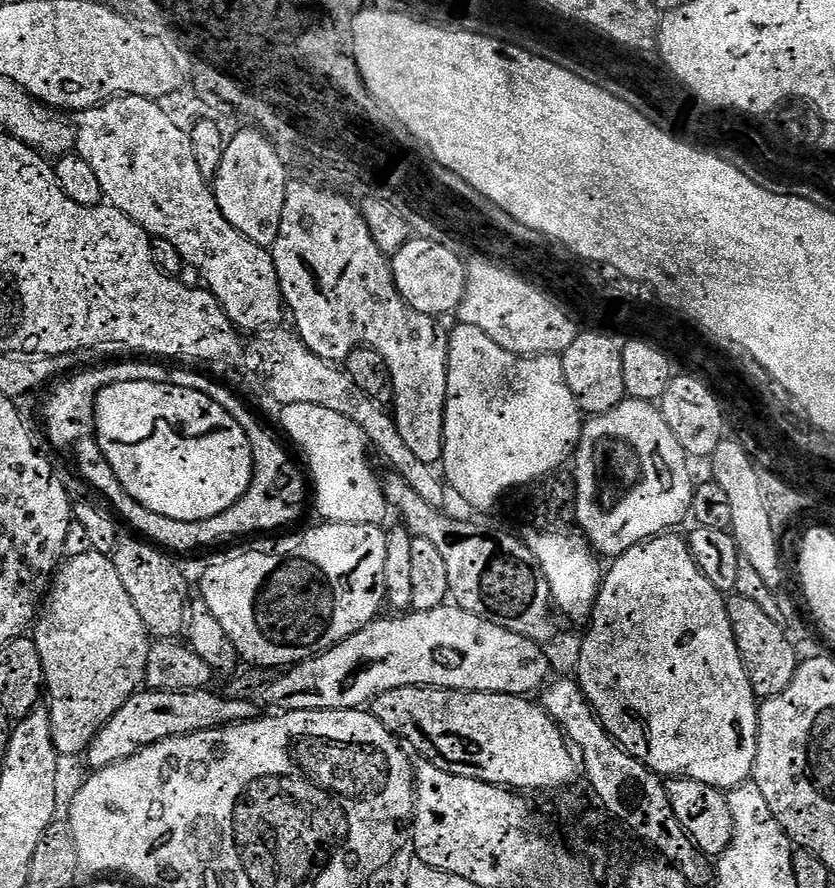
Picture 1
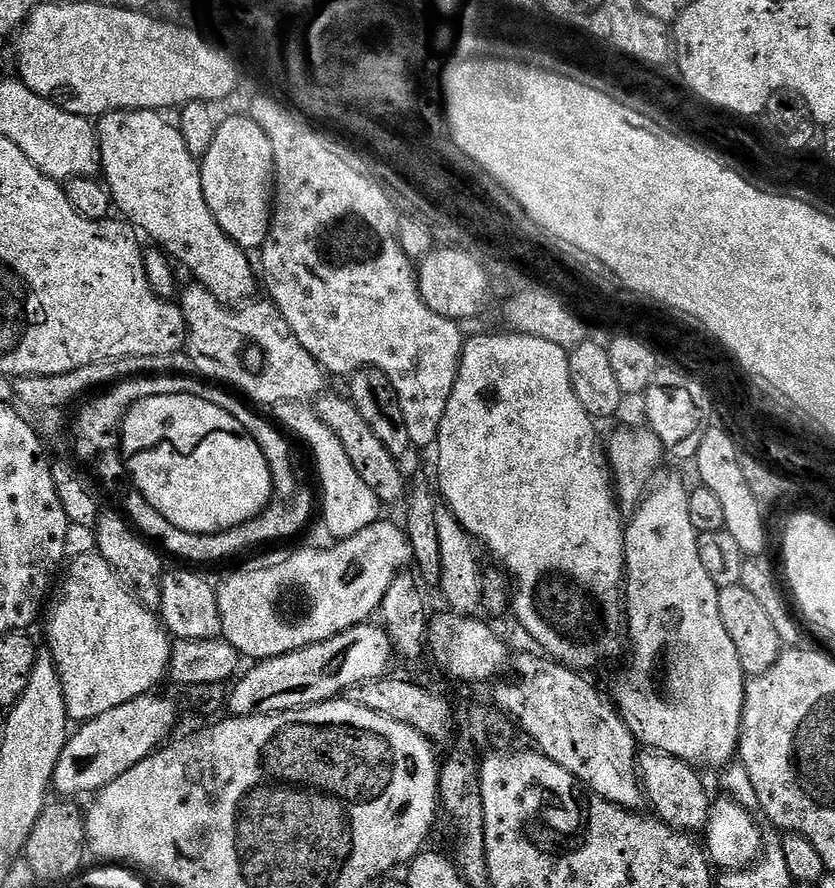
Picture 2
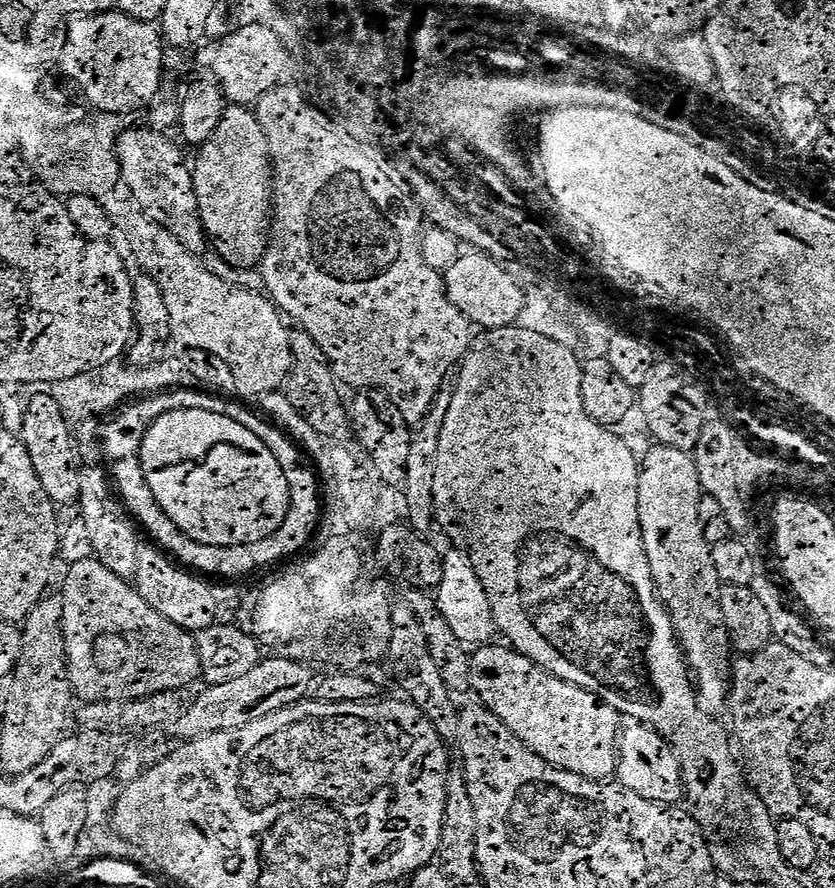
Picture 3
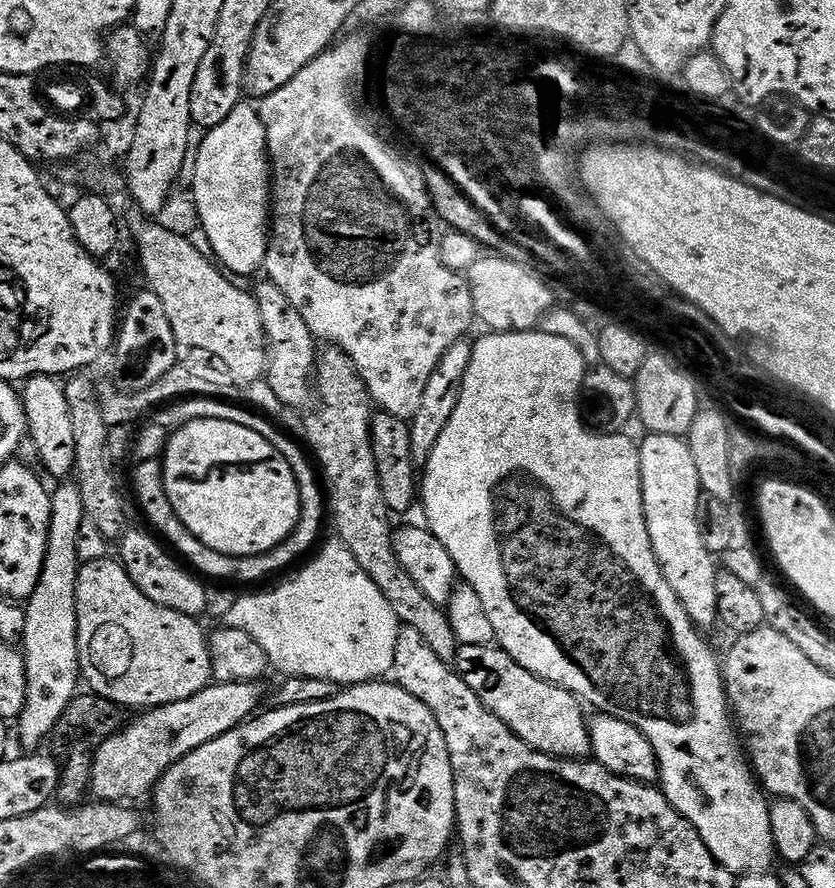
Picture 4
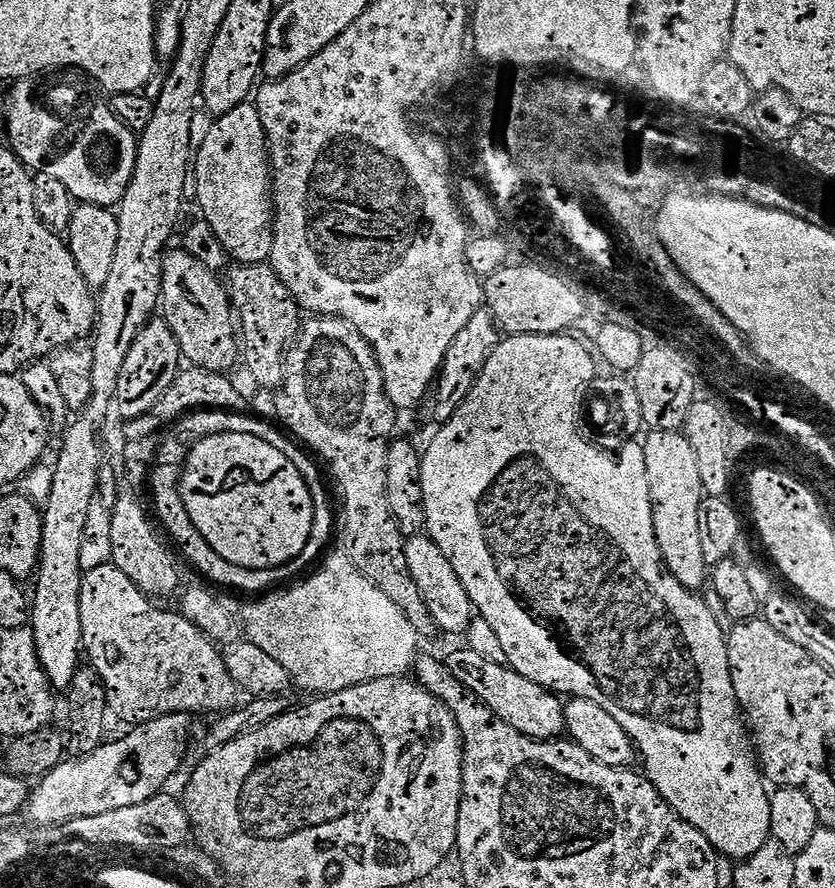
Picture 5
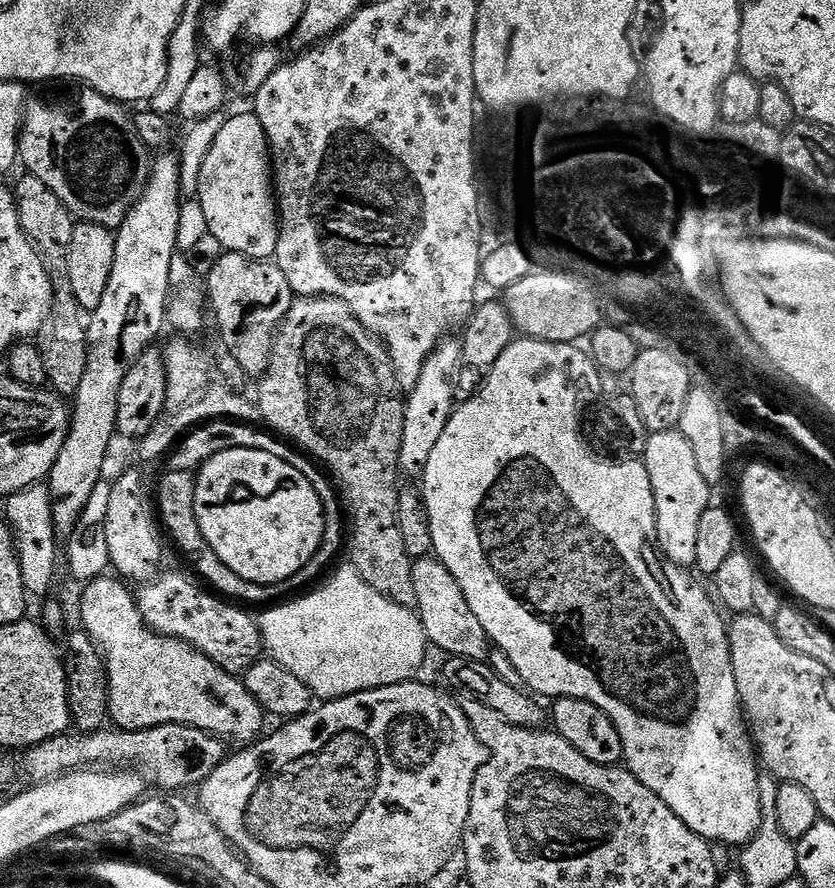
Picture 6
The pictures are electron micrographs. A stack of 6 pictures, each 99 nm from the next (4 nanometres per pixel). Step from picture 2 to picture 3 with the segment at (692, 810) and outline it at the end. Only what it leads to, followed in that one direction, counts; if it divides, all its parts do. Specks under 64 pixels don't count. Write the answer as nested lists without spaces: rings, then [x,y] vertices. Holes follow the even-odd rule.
[[[628,722],[620,729],[615,779],[626,790],[634,790],[638,798],[676,806],[685,799],[684,776],[674,750],[647,724]]]

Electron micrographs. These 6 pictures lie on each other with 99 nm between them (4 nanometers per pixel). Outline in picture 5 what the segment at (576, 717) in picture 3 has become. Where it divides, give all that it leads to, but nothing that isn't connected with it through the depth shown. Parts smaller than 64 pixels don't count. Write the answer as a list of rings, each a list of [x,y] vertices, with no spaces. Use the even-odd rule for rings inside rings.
[[[461,646],[457,652],[446,656],[450,674],[462,682],[462,686],[470,689],[486,707],[502,722],[514,726],[522,734],[532,740],[555,740],[565,731],[564,704],[557,693],[549,692],[547,688],[538,686],[538,682],[530,682],[530,678],[522,678],[507,664],[498,665],[482,658],[467,646]]]

